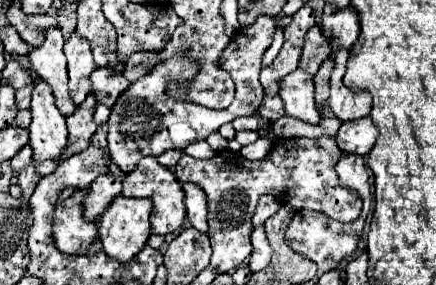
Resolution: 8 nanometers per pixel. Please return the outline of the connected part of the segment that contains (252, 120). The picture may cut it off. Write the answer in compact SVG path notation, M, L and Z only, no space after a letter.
M258 115L258 119L256 117L240 117L240 119L234 119L234 129L236 131L256 131L260 119L262 119L260 115Z

